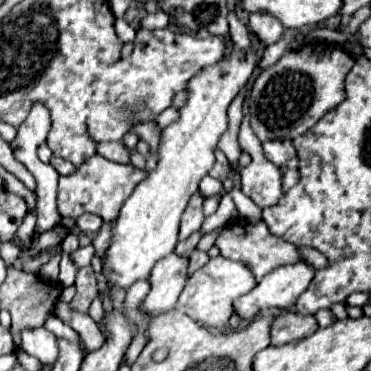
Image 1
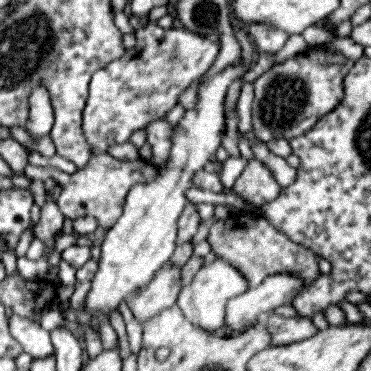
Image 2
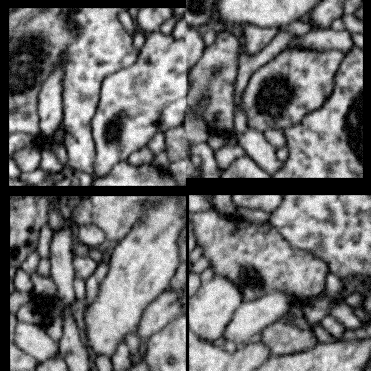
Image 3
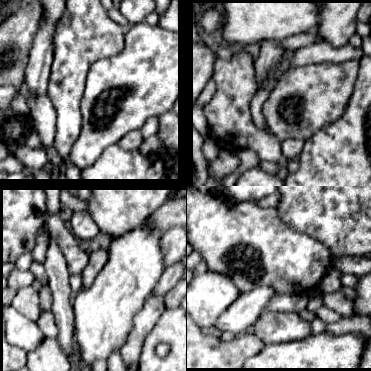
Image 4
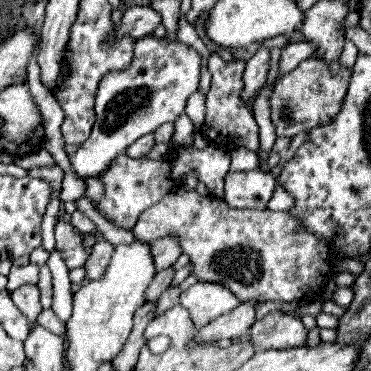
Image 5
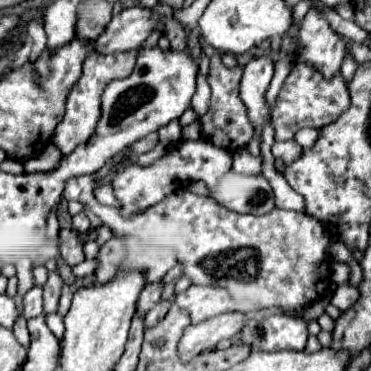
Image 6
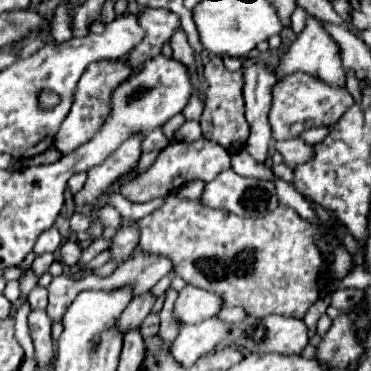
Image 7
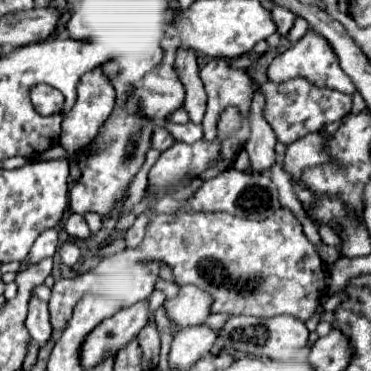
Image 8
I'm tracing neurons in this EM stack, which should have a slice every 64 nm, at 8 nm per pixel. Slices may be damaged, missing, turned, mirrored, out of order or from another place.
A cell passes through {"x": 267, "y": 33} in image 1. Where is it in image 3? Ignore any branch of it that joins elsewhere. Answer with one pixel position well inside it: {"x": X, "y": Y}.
{"x": 258, "y": 39}

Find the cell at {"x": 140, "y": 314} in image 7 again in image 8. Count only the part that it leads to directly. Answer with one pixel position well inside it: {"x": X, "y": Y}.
{"x": 114, "y": 334}

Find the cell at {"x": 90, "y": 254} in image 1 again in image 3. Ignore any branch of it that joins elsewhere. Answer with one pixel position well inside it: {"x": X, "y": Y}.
{"x": 86, "y": 266}

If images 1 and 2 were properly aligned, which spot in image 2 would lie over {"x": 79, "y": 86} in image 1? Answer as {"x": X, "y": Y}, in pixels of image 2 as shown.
{"x": 79, "y": 86}

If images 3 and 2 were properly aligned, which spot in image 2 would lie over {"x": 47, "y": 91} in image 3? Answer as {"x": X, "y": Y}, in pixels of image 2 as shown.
{"x": 39, "y": 84}

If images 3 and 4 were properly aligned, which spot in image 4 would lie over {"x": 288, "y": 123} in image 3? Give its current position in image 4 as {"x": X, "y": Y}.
{"x": 303, "y": 133}

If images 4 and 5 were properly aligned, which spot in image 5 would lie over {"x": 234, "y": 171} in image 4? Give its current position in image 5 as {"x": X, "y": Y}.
{"x": 227, "y": 169}

